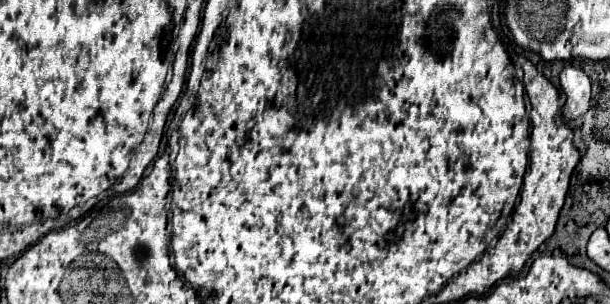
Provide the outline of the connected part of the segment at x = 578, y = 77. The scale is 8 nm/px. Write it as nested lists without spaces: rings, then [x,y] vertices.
[[[569,65],[561,71],[561,89],[565,93],[565,107],[563,107],[563,117],[565,119],[577,119],[579,115],[587,113],[591,109],[591,81],[589,77]]]

